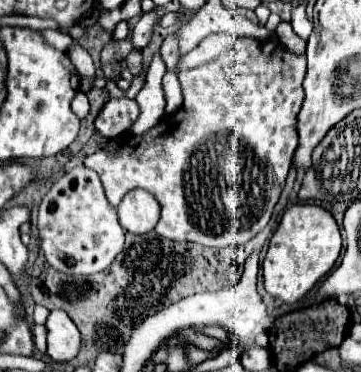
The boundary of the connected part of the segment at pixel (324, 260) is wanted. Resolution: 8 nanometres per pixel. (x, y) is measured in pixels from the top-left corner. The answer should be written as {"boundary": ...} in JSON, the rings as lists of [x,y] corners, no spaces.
{"boundary":[[[291,205],[269,241],[267,255],[263,259],[263,279],[269,295],[283,299],[285,303],[299,301],[313,285],[331,271],[341,253],[339,227],[329,211],[319,205]]]}

